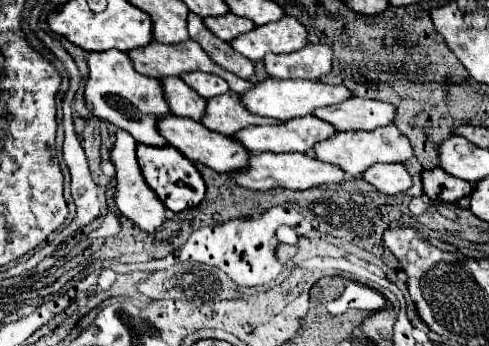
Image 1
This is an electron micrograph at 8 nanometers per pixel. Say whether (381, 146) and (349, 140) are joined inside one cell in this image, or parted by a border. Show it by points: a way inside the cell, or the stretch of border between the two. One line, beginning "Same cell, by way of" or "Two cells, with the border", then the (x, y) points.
Same cell, by way of (365, 143)

